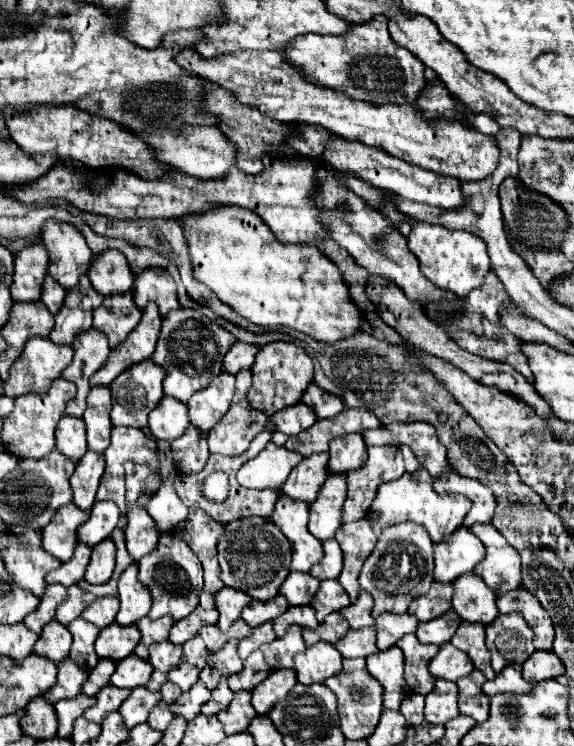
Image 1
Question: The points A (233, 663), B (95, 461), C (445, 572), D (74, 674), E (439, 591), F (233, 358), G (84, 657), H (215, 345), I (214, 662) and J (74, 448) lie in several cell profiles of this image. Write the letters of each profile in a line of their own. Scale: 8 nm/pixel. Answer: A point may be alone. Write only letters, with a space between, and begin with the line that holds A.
A I
B
C
D
E
F
G
H
J

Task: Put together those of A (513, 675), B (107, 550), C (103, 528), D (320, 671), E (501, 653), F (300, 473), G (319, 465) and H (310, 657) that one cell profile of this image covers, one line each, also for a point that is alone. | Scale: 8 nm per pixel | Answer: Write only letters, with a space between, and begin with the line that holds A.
A
B
C
D H
E
F G

